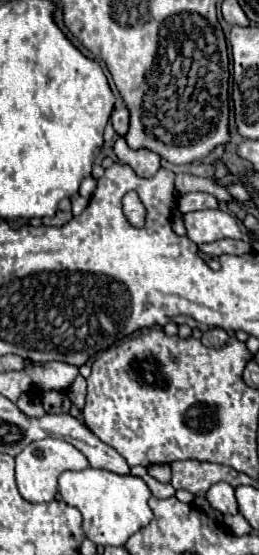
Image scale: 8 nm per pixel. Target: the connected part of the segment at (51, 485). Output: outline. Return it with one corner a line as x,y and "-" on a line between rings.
45,438
31,442
17,458
17,486
19,492
25,500
29,502
51,502
57,494
57,478
65,470
83,470
89,466
89,460
85,458
83,452
79,452
75,446
71,446
65,440
55,440
55,438

